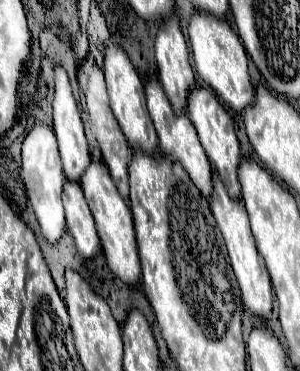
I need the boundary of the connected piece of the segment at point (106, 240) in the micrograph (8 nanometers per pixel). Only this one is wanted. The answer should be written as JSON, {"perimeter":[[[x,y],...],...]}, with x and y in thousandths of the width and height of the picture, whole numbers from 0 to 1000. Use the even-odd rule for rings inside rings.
{"perimeter":[[[303,437],[297,453],[283,458],[277,480],[270,480],[270,507],[283,518],[290,550],[310,571],[317,604],[323,604],[323,625],[337,642],[337,663],[357,695],[357,717],[370,722],[370,733],[403,749],[410,760],[450,771],[463,765],[470,749],[470,722],[463,722],[463,685],[457,685],[457,652],[450,652],[450,609],[443,609],[443,582],[437,566],[423,555],[423,544],[403,534],[357,447],[343,437]]]}

